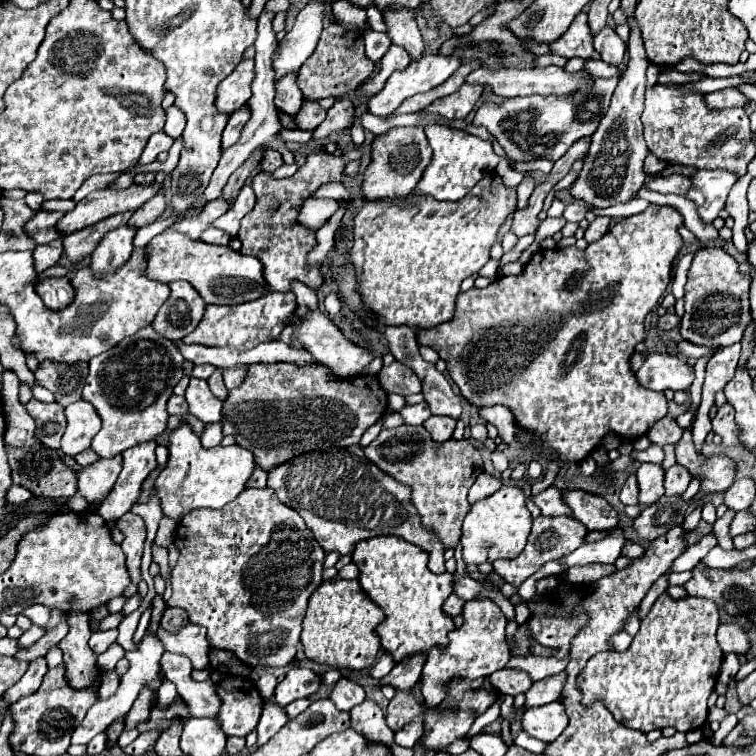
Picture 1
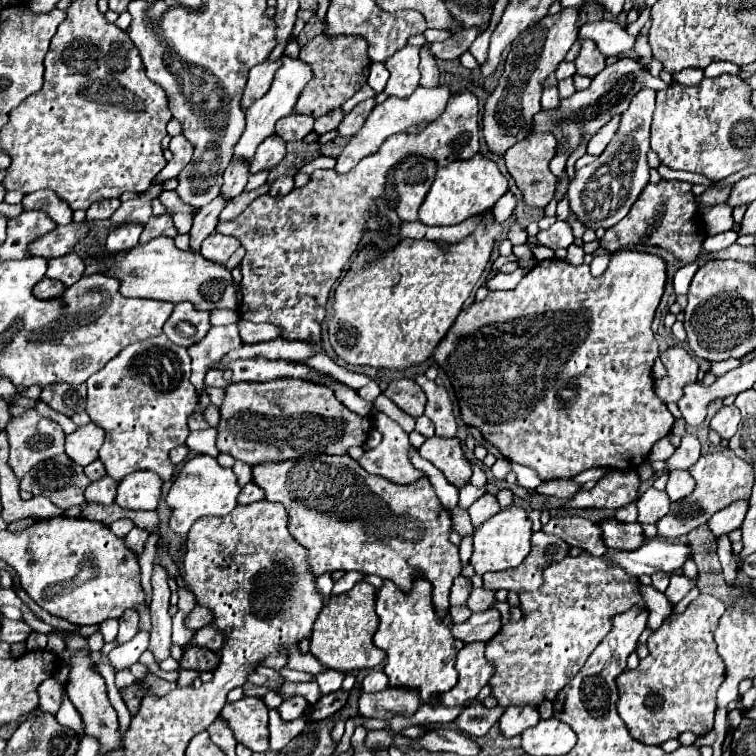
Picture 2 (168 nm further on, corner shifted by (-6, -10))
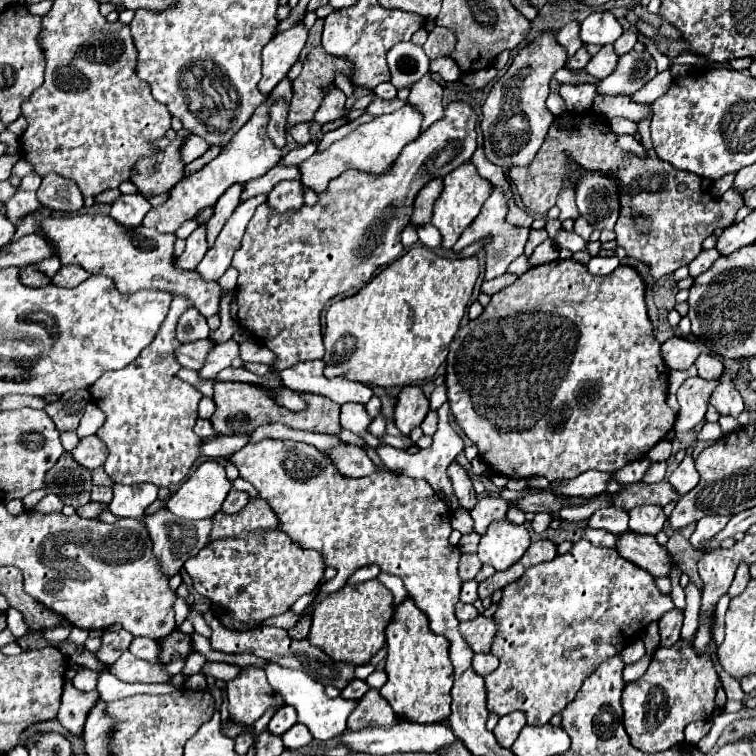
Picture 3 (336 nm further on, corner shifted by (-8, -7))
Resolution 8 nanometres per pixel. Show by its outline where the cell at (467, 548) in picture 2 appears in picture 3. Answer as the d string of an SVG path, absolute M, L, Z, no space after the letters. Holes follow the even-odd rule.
M462 508L456 509L452 513L450 520L452 528L458 530L461 534L467 534L474 531L474 522L470 513Z

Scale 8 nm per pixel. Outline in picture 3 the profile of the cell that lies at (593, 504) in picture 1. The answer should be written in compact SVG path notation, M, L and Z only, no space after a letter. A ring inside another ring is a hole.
M626 532L618 536L618 554L622 554L632 564L650 572L654 578L670 576L672 558L664 546L656 542L650 534Z

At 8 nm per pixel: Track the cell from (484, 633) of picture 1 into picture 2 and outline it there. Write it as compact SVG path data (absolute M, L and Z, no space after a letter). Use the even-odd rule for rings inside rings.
M474 641L466 643L460 653L456 655L456 671L458 671L458 683L452 687L452 691L446 691L436 699L436 703L428 703L430 707L456 707L462 705L468 699L474 699L480 689L490 681L490 677L496 673L494 663L486 659L484 651L490 641Z

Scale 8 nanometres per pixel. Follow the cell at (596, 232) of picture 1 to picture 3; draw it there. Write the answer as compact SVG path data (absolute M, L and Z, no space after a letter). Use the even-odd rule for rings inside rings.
M594 110L588 112L580 112L580 114L572 114L572 122L568 128L562 128L558 122L554 122L548 130L548 136L540 148L540 152L536 154L534 162L526 168L512 168L508 172L508 178L514 182L526 210L536 212L536 214L546 214L558 198L558 192L562 190L562 182L570 180L572 184L576 184L578 176L582 172L606 172L608 176L614 176L618 180L618 186L622 188L622 196L620 196L620 218L616 224L616 242L618 246L622 246L628 256L644 262L650 268L650 276L654 280L674 272L680 266L688 266L694 256L700 254L702 250L702 240L710 234L714 234L714 230L718 228L728 228L734 224L736 220L736 212L744 206L744 198L742 192L734 192L734 188L730 188L724 196L720 198L712 198L710 192L706 192L702 188L702 178L698 178L692 172L682 172L676 170L674 166L666 164L664 160L658 158L638 158L636 154L622 150L616 146L618 136L604 128L604 120L600 120L600 116ZM566 158L574 160L574 164L578 166L578 172L572 172Z

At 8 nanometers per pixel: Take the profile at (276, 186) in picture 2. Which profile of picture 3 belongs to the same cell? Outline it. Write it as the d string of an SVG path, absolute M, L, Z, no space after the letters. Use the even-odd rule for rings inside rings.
M286 180L278 182L274 190L268 194L268 204L274 208L278 214L288 212L288 210L298 210L304 206L304 192L302 184L298 180Z

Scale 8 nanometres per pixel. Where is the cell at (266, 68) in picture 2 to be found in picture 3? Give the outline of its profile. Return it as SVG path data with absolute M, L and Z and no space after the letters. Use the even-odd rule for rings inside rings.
M302 20L296 22L290 30L276 34L274 40L270 40L262 50L262 80L260 80L260 92L270 94L280 80L286 78L288 70L298 62L300 52L306 44L308 30L304 28Z

